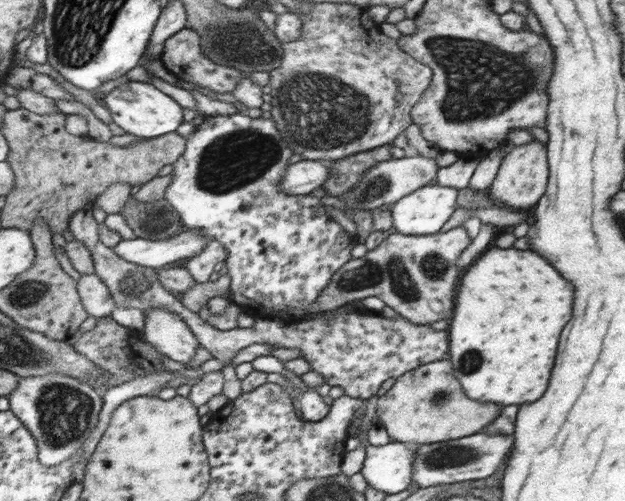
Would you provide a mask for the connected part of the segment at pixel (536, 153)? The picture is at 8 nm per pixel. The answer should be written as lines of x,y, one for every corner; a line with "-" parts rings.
535,140
523,145
513,147
500,162
492,183
489,187
488,197
494,202
503,204
511,210
525,211
535,202
541,200
549,184
549,159
546,147

